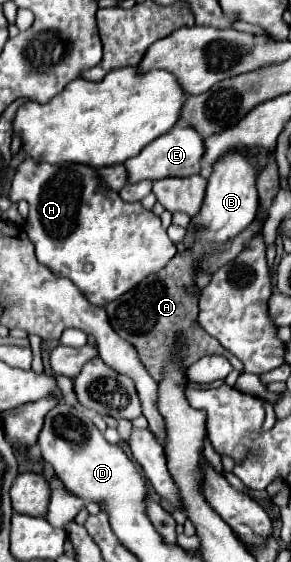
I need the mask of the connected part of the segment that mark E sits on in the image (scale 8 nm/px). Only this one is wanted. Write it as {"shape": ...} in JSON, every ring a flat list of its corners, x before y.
{"shape":[[175,124,167,134,159,136,149,146,145,146,137,156,127,158,127,162,123,162,127,170,127,184,135,184,141,180,161,180,169,176,199,174,201,156,203,156,203,136,187,124]]}

